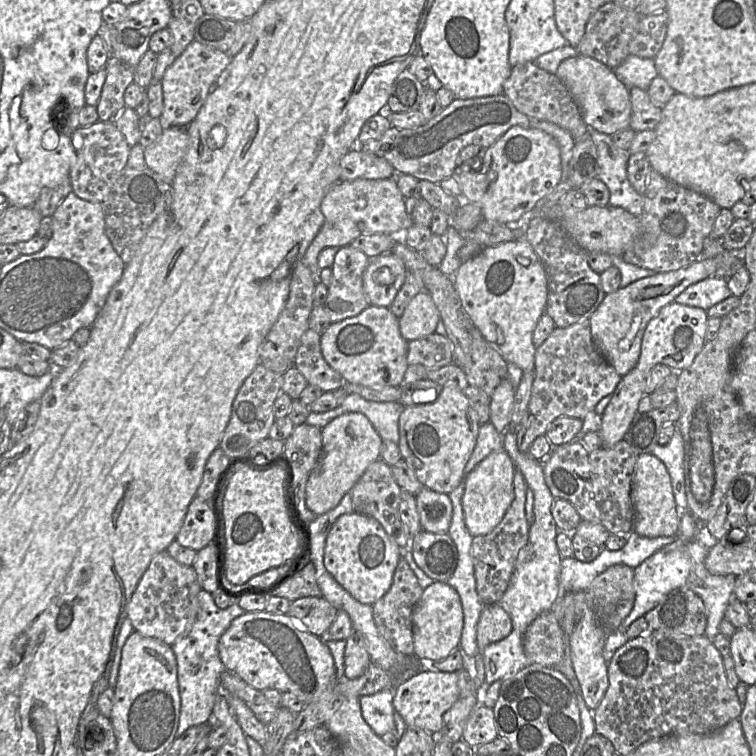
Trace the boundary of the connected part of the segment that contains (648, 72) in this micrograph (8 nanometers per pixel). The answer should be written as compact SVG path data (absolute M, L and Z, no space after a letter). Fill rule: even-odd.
M631 54L613 70L628 89L637 87L647 90L652 80L658 76L654 58L641 58Z

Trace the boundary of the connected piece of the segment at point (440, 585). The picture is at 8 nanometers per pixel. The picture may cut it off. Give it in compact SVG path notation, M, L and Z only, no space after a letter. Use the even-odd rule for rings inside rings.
M434 581L417 602L412 613L414 656L420 662L435 662L459 648L463 630L463 609L459 594L446 582Z

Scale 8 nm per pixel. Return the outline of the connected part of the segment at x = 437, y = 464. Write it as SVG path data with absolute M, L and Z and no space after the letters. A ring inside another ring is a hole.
M455 384L444 385L435 402L404 407L399 418L400 453L424 487L448 495L464 477L480 426L464 392Z

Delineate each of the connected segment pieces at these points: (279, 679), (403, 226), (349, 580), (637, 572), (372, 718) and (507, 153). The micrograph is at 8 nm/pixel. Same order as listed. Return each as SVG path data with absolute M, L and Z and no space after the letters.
M245 612L221 636L218 651L226 670L253 688L292 693L306 704L316 701L339 681L324 639L306 631L287 614Z
M395 177L388 179L355 179L339 181L328 189L321 202L324 223L307 248L302 262L309 268L315 284L320 282L318 255L327 247L344 247L361 235L384 233L402 235L412 224L405 199Z
M354 511L338 517L329 530L324 566L357 601L373 605L390 589L401 550L376 519Z
M677 539L675 542L664 546L634 569L634 606L620 628L607 635L603 649L603 658L607 663L611 661L614 653L628 641L625 634L627 628L636 619L656 607L665 596L677 588L687 588L702 599L708 617L705 636L713 643L715 636L720 633L719 624L724 619L725 610L734 597L737 576L733 574L711 574L704 563L708 551L709 549L697 539L691 541Z
M382 690L360 697L362 716L379 737L387 732L396 736L393 699L394 690Z
M513 126L486 149L479 171L458 170L458 180L464 202L478 204L483 219L506 224L518 221L561 182L560 149L556 140L536 128Z

